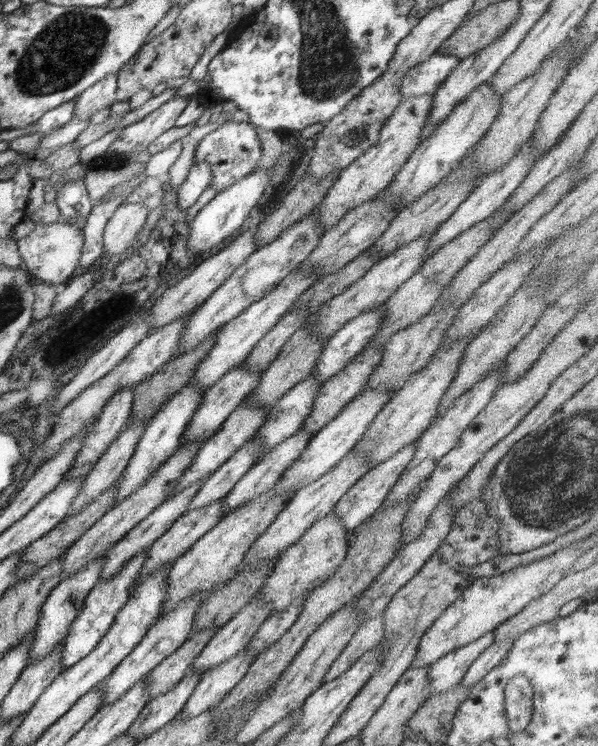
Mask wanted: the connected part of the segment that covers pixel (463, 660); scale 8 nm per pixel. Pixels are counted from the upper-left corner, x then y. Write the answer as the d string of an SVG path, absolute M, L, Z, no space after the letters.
M491 630L482 638L461 646L433 662L428 671L430 695L446 692L459 684L468 667L493 644L493 632L494 630Z

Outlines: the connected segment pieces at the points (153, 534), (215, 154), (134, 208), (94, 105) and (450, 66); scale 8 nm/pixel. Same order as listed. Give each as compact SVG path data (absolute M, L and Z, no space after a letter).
M204 479L198 480L192 486L182 490L182 492L168 497L152 514L144 518L144 521L141 521L136 527L132 528L122 540L116 543L113 548L110 548L110 552L107 553L107 559L100 571L99 581L114 576L133 556L136 556L136 554L142 551L146 551L160 536L163 536L172 527L172 524L188 511L188 506L190 506L192 498L196 496L198 490L201 490L204 481Z
M220 122L220 127L214 132L210 132L200 141L196 147L193 164L197 162L208 162L211 170L210 188L216 192L222 192L229 186L244 180L252 174L258 167L263 150L258 139L256 128L250 123Z
M143 202L120 205L104 229L103 247L106 258L124 254L136 241L148 220L149 211Z
M111 74L87 88L76 99L73 118L85 118L111 107L117 101L117 75Z
M436 53L405 74L399 91L405 97L434 94L458 63L460 59L457 57Z

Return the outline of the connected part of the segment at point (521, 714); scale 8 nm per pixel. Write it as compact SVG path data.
M517 674L505 685L505 713L510 722L530 722L533 715L533 686Z

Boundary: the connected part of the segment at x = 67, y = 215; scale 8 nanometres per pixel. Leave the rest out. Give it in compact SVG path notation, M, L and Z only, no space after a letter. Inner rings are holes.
M73 178L57 191L55 203L60 209L62 221L68 224L85 222L94 205L82 178Z

